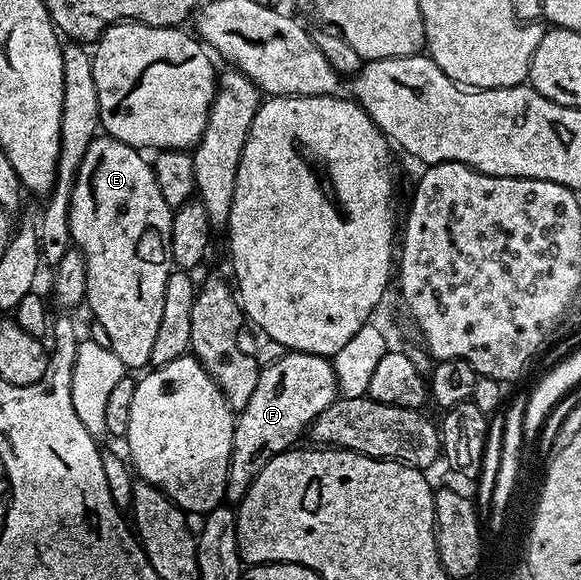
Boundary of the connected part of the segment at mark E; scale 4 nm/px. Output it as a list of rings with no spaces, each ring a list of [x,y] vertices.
[[[96,136],[89,144],[85,156],[81,160],[81,168],[75,177],[75,183],[71,189],[71,207],[69,208],[69,228],[71,229],[71,241],[78,249],[82,250],[85,258],[85,272],[87,273],[87,296],[85,306],[91,309],[94,321],[109,336],[110,350],[115,353],[117,360],[128,370],[142,371],[151,366],[153,356],[153,343],[157,337],[157,328],[161,324],[161,311],[165,305],[165,284],[169,284],[169,276],[173,272],[171,260],[171,216],[173,208],[165,204],[165,196],[161,196],[161,188],[157,188],[157,176],[155,167],[150,161],[142,158],[140,151],[134,146],[125,144],[121,140],[110,136]]]

